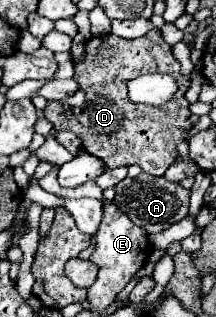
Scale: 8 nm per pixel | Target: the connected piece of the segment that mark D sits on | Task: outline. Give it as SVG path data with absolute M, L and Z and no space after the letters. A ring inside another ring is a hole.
M152 29L138 39L122 39L114 35L98 35L88 39L86 57L84 61L76 63L74 81L80 85L80 89L86 91L86 103L82 111L68 119L64 115L62 103L50 101L44 109L44 115L54 125L54 129L66 129L78 135L84 149L90 155L102 159L110 169L136 163L144 173L164 175L164 171L178 157L176 145L184 139L184 133L192 127L192 123L188 121L190 111L184 97L190 79L180 75L180 63L174 59L172 47L162 39L162 33ZM144 73L168 73L176 79L178 91L170 103L152 107L136 105L128 99L126 81Z

